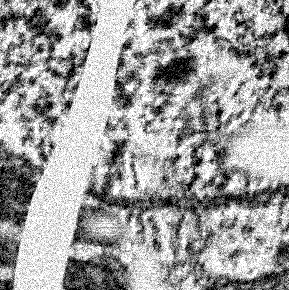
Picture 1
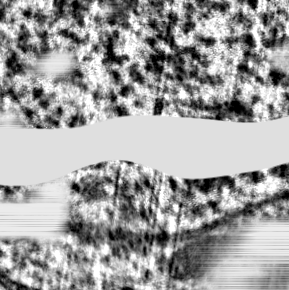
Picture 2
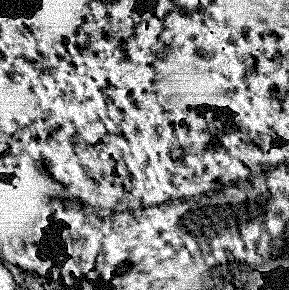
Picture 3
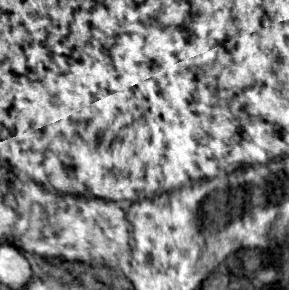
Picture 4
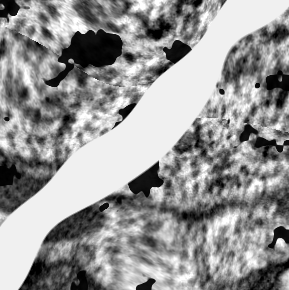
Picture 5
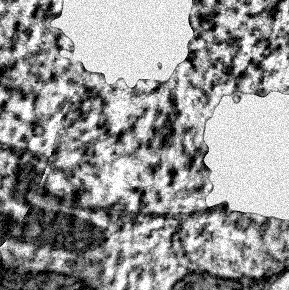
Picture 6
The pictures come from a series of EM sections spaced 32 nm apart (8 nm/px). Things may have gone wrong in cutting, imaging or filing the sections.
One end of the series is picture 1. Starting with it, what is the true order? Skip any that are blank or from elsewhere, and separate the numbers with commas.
1, 5, 6, 4, 3, 2

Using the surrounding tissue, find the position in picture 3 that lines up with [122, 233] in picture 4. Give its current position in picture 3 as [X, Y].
[91, 248]

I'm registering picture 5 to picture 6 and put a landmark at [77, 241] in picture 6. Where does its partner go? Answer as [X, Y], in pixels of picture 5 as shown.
[82, 230]

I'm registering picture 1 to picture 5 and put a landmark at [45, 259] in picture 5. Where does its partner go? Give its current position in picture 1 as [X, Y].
[14, 238]

